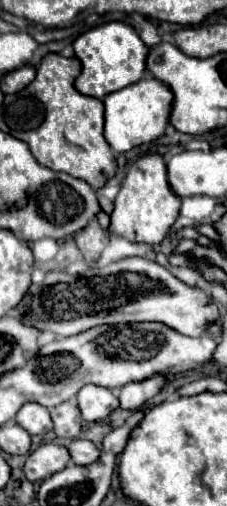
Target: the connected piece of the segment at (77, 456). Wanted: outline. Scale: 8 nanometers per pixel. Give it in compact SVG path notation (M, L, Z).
M73 440L67 446L67 450L69 450L69 456L71 456L71 462L77 464L77 466L93 464L93 460L97 460L97 456L99 456L99 450L89 440Z

